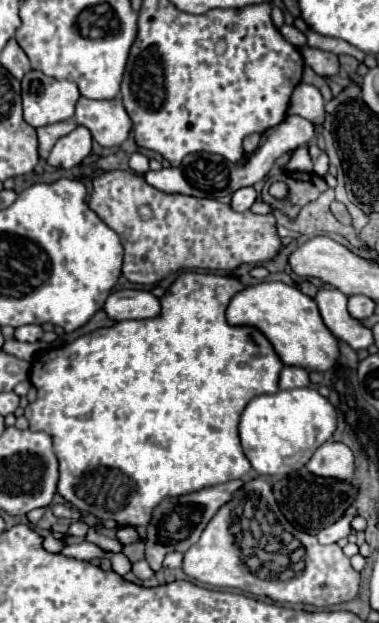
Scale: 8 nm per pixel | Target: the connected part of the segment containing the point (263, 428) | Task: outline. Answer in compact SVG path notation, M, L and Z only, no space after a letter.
M314 387L288 389L278 391L274 395L258 395L246 405L240 417L240 439L244 453L252 463L252 469L260 475L288 475L292 471L298 471L310 461L310 457L322 443L332 439L334 431L336 431L336 409Z

